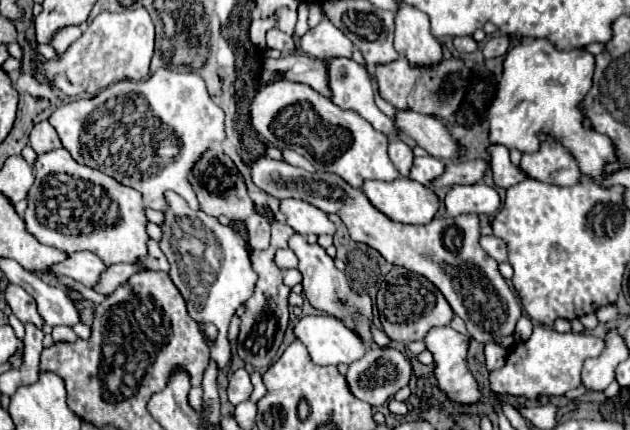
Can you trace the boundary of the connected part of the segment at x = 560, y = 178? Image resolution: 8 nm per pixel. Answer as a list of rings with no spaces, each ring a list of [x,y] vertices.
[[[555,138],[543,140],[537,152],[523,154],[521,170],[529,178],[557,186],[573,186],[583,176],[573,156]]]

